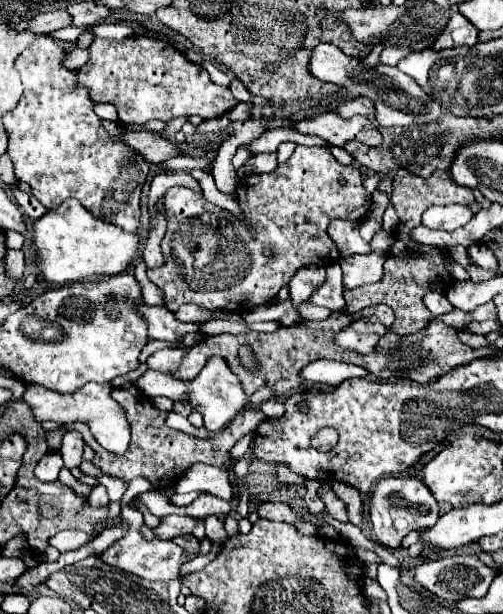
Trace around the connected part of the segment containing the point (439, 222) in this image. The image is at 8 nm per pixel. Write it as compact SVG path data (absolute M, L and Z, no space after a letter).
M442 205L442 207L430 207L422 215L422 225L428 229L442 229L442 231L454 231L458 227L464 227L472 219L472 211L466 205Z

